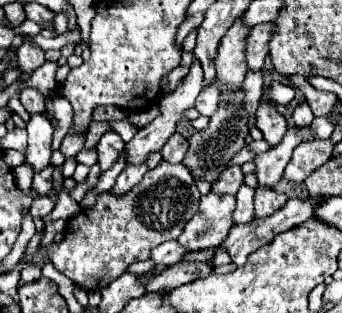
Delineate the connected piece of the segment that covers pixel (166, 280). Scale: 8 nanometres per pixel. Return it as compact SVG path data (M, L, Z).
M180 261L172 267L166 267L158 275L148 277L148 281L144 281L144 291L150 293L150 291L158 291L158 289L174 289L174 287L180 287L184 283L208 277L210 273L212 273L212 269L206 263Z

